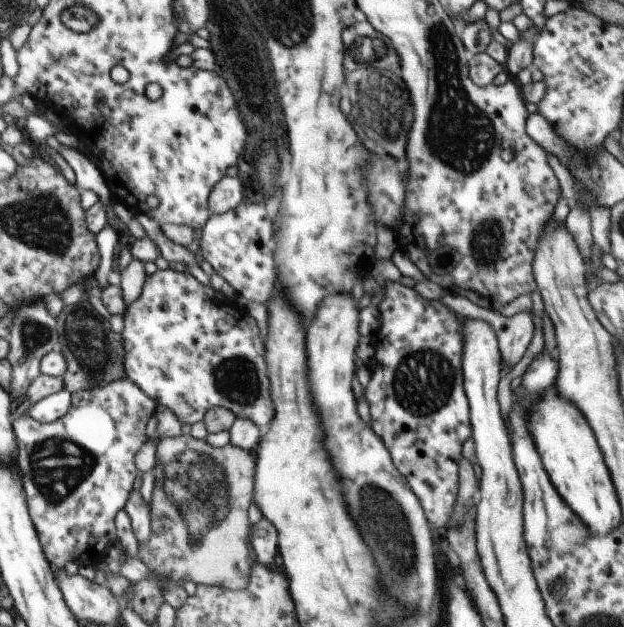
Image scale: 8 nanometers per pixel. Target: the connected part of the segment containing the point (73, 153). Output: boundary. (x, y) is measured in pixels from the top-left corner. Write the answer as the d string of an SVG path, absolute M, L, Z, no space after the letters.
M48 136L44 143L55 149L73 169L77 191L93 191L105 207L113 203L114 199L111 197L101 171L85 155L76 149L62 145L55 136Z

